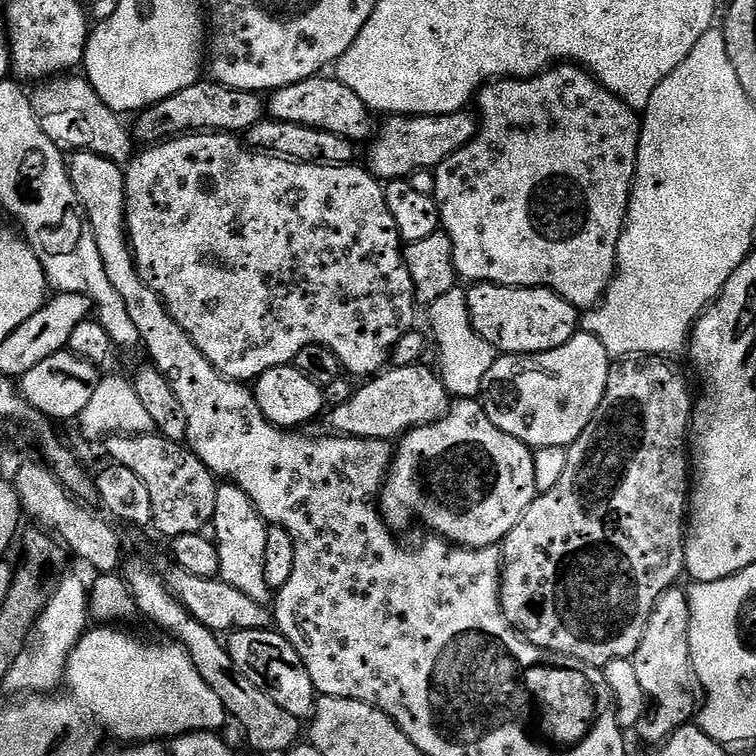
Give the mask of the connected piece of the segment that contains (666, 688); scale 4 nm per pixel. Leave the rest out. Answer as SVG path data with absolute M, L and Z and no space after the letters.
M673 586L660 595L650 614L646 634L642 634L642 642L636 653L631 656L630 663L632 675L635 683L640 685L641 693L652 699L652 709L637 722L636 732L646 743L656 746L667 740L671 732L689 723L697 715L698 701L702 696L700 679L694 670L694 662L690 654L690 602L688 601L688 593L683 587L680 589L680 586Z

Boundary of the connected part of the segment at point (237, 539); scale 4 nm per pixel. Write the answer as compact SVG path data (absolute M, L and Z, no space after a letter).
M224 482L216 489L216 501L214 502L214 518L210 525L216 541L218 558L220 559L219 579L225 580L234 590L242 590L254 602L268 604L270 590L266 586L264 566L266 564L266 534L269 525L258 514L254 502L246 493L231 482Z

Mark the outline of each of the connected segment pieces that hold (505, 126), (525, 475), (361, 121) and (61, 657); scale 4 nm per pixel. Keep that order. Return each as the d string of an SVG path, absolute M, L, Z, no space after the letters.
M561 62L537 76L496 78L478 93L480 112L476 136L462 150L450 154L434 170L436 203L440 205L441 229L454 242L454 266L461 281L472 284L501 284L511 288L548 288L557 292L577 310L591 310L604 298L612 277L616 275L618 242L628 219L628 199L632 193L632 179L636 176L636 159L640 141L640 120L630 106L622 103L610 90L601 86L591 72L571 62Z
M457 399L440 420L436 420L433 424L427 424L421 428L412 428L409 432L399 437L398 443L394 448L392 467L389 468L388 476L384 480L384 489L380 491L380 513L384 516L389 528L393 530L408 528L412 524L412 519L416 519L421 520L428 527L427 531L429 533L435 534L451 543L459 544L462 548L490 548L499 545L504 537L510 534L510 530L514 530L514 526L522 518L522 514L526 514L526 510L538 495L536 483L534 482L534 458L532 453L533 449L529 448L528 445L522 443L518 438L498 430L498 426L494 426L494 422L490 422L490 418L484 412L483 403L479 399Z
M327 75L311 76L309 80L294 82L285 88L277 88L271 93L266 104L266 112L273 120L282 122L294 122L298 126L307 128L317 128L330 134L338 134L342 138L353 142L368 142L373 139L372 119L374 113L372 109L350 90L339 78L327 80Z
M68 576L56 589L51 589L47 604L36 620L35 629L31 633L30 643L17 656L10 666L2 683L12 694L48 694L65 683L64 672L68 668L68 655L74 646L84 637L90 624L89 589L76 576Z

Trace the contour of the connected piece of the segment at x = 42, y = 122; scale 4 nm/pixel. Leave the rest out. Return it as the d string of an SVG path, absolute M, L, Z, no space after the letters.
M64 74L39 83L29 100L34 116L43 132L63 152L92 152L125 165L134 155L134 140L126 130L123 120L112 108L107 107L85 77Z

